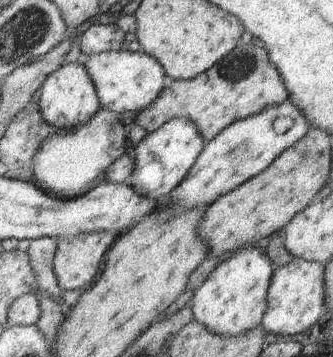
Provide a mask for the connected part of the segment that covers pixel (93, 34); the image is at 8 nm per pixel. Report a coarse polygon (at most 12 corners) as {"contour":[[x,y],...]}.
{"contour":[[115,23],[91,25],[79,38],[82,58],[124,50]]}

